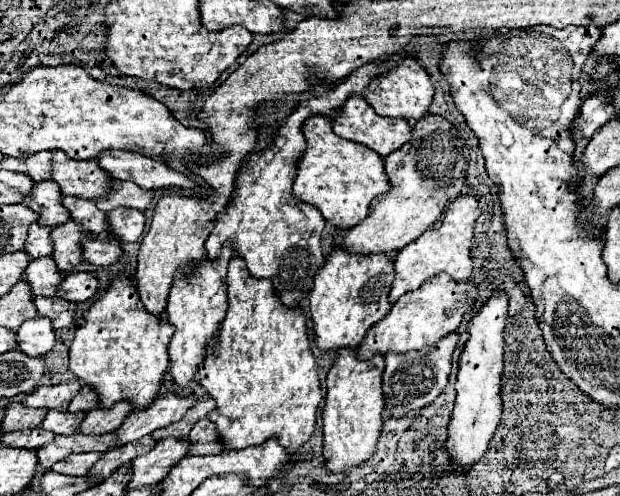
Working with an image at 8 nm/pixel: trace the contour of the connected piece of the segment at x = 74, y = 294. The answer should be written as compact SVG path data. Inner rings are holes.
M82 271L82 273L70 273L64 277L58 297L74 301L74 303L82 303L82 301L90 299L96 291L98 291L96 275Z

